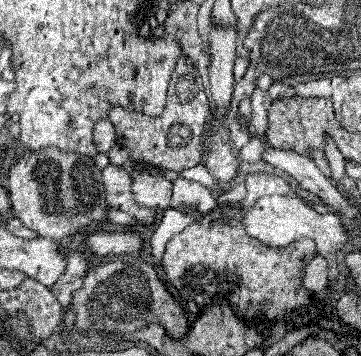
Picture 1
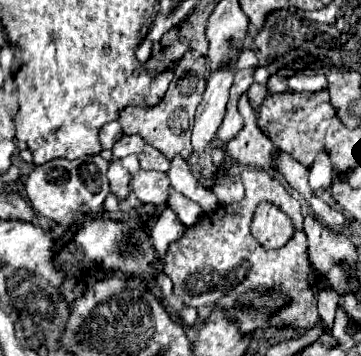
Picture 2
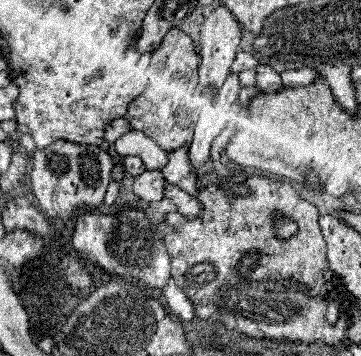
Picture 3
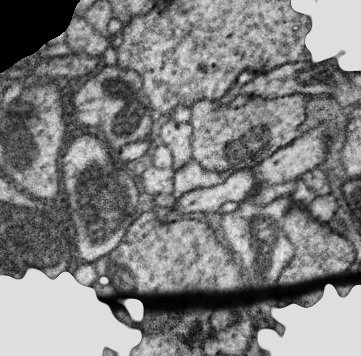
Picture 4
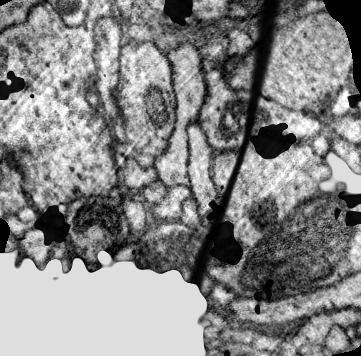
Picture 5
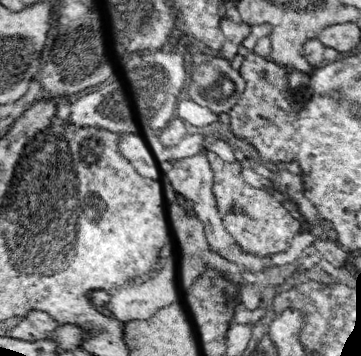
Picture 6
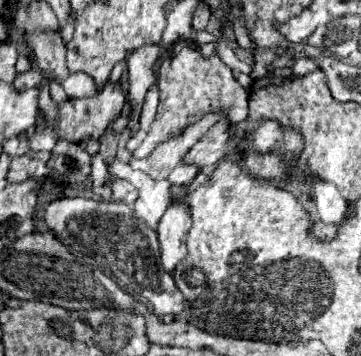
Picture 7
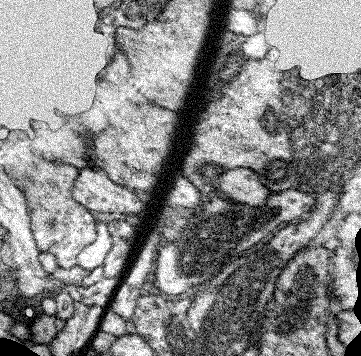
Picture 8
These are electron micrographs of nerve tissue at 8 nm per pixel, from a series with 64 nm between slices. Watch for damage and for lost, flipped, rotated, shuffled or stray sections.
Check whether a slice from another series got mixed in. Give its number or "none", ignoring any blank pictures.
none

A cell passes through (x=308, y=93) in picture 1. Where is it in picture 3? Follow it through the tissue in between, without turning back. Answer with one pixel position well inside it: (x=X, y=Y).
(x=294, y=78)

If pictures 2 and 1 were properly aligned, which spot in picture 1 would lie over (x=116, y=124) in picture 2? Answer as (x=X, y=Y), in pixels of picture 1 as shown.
(x=115, y=124)

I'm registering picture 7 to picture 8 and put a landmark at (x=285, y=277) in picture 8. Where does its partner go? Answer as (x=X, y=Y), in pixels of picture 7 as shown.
(x=105, y=322)

